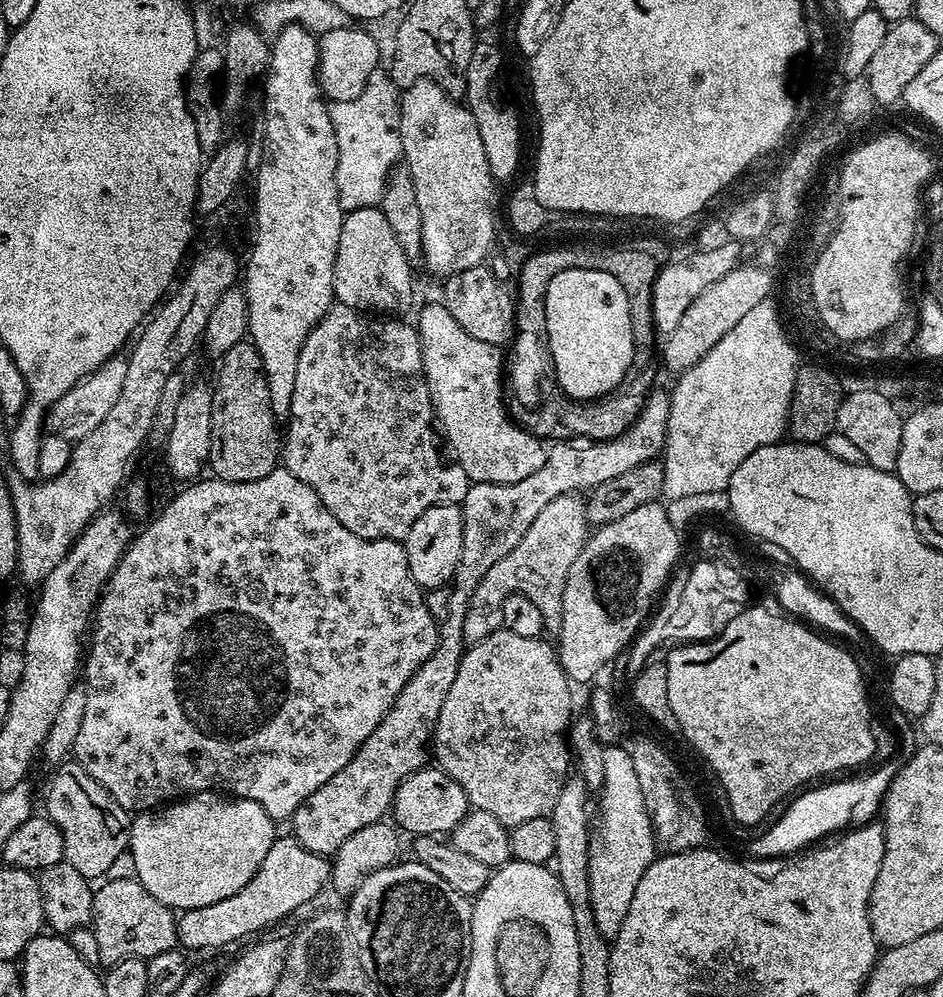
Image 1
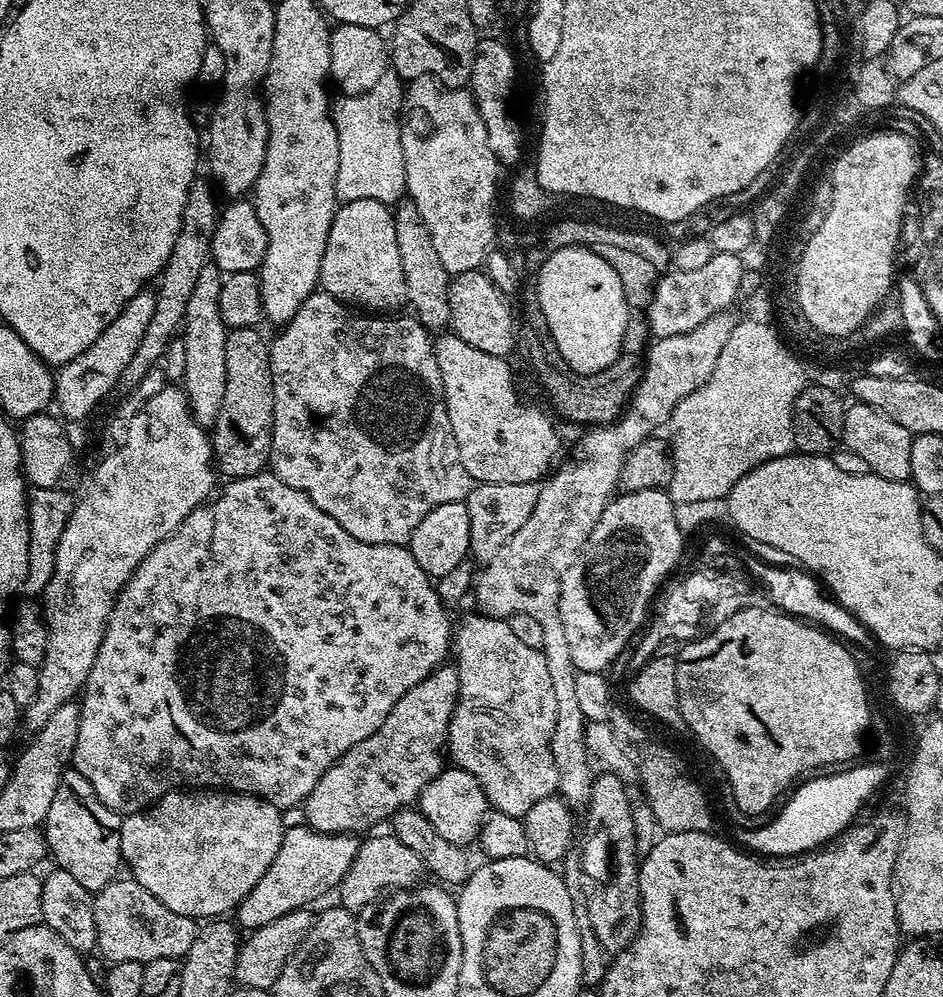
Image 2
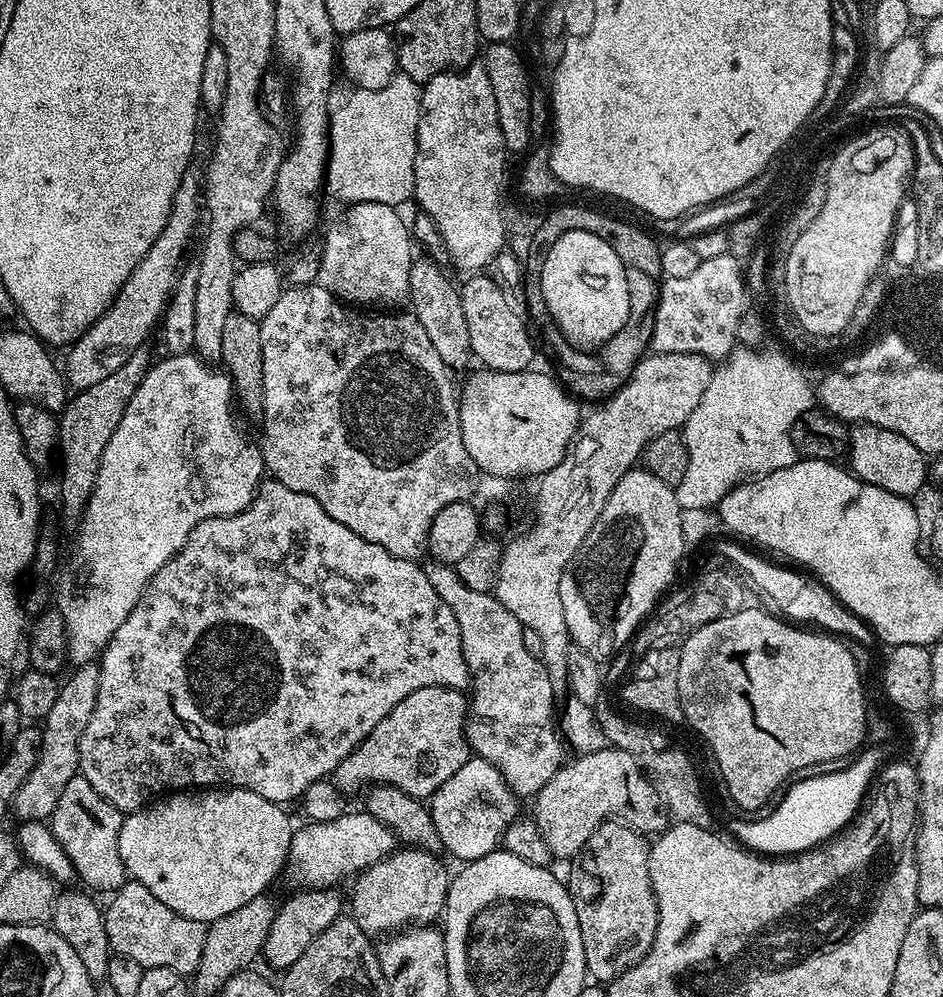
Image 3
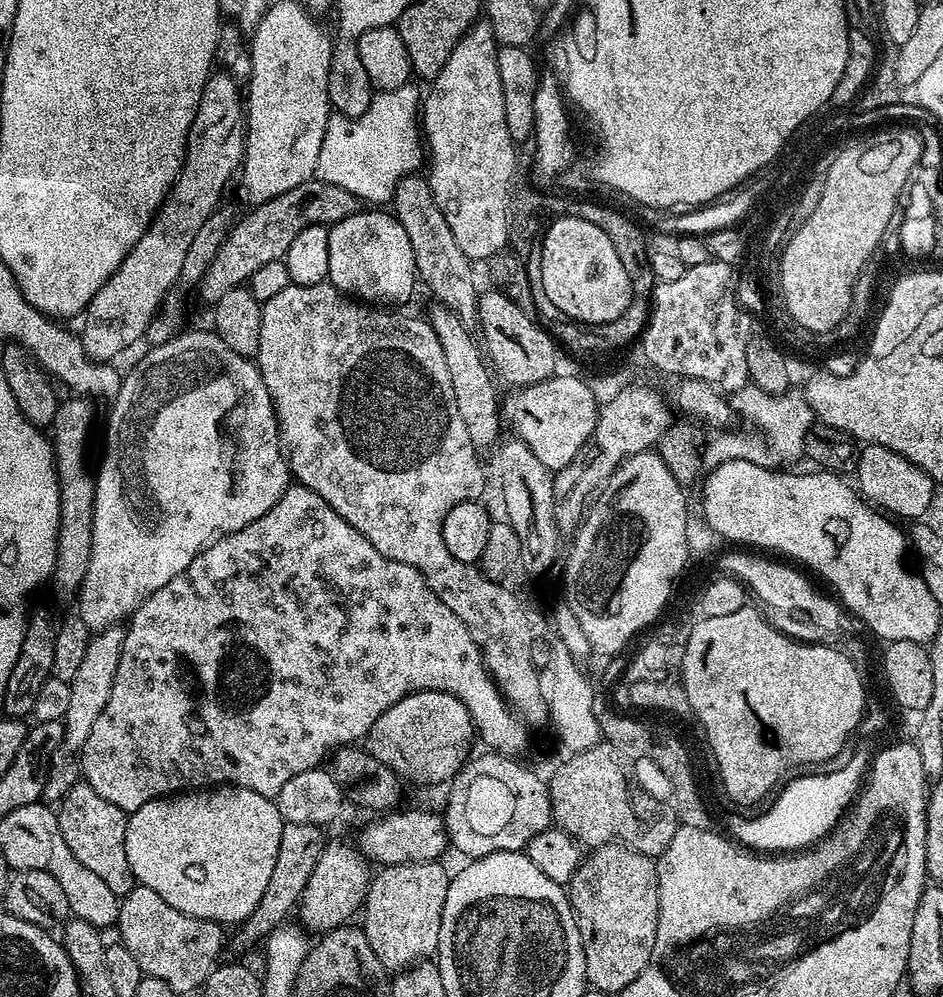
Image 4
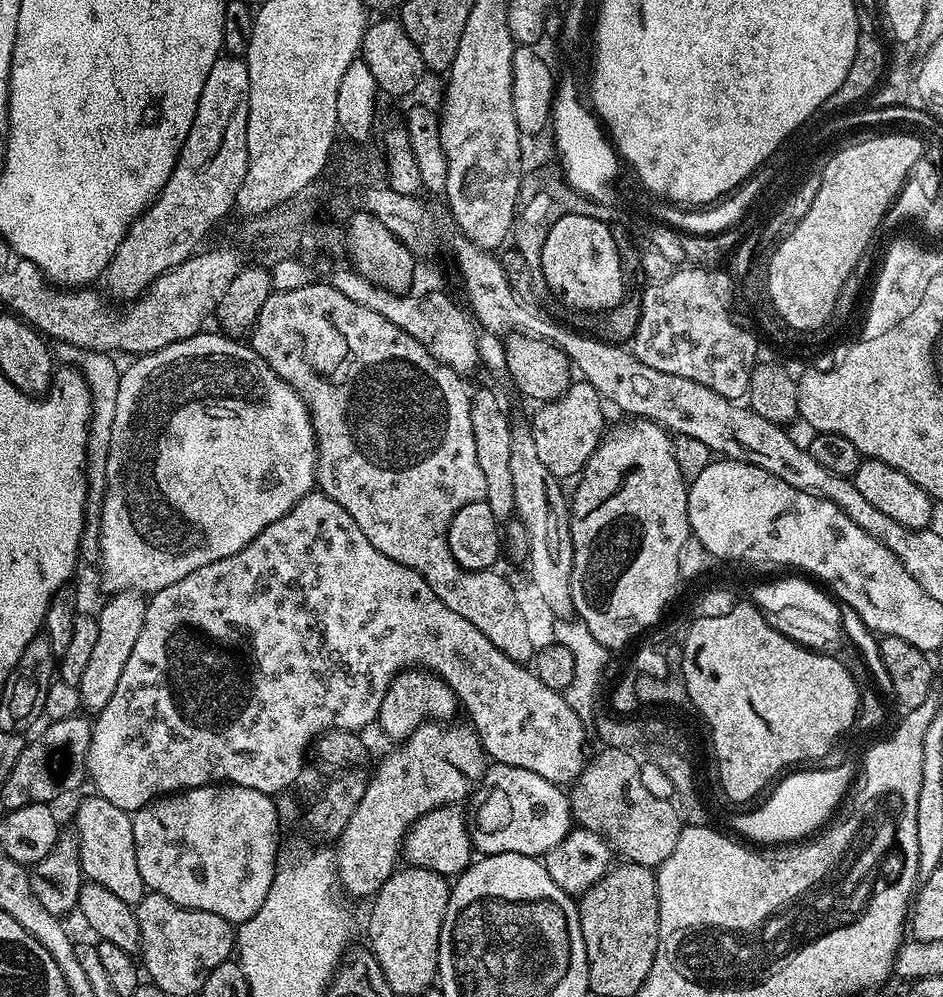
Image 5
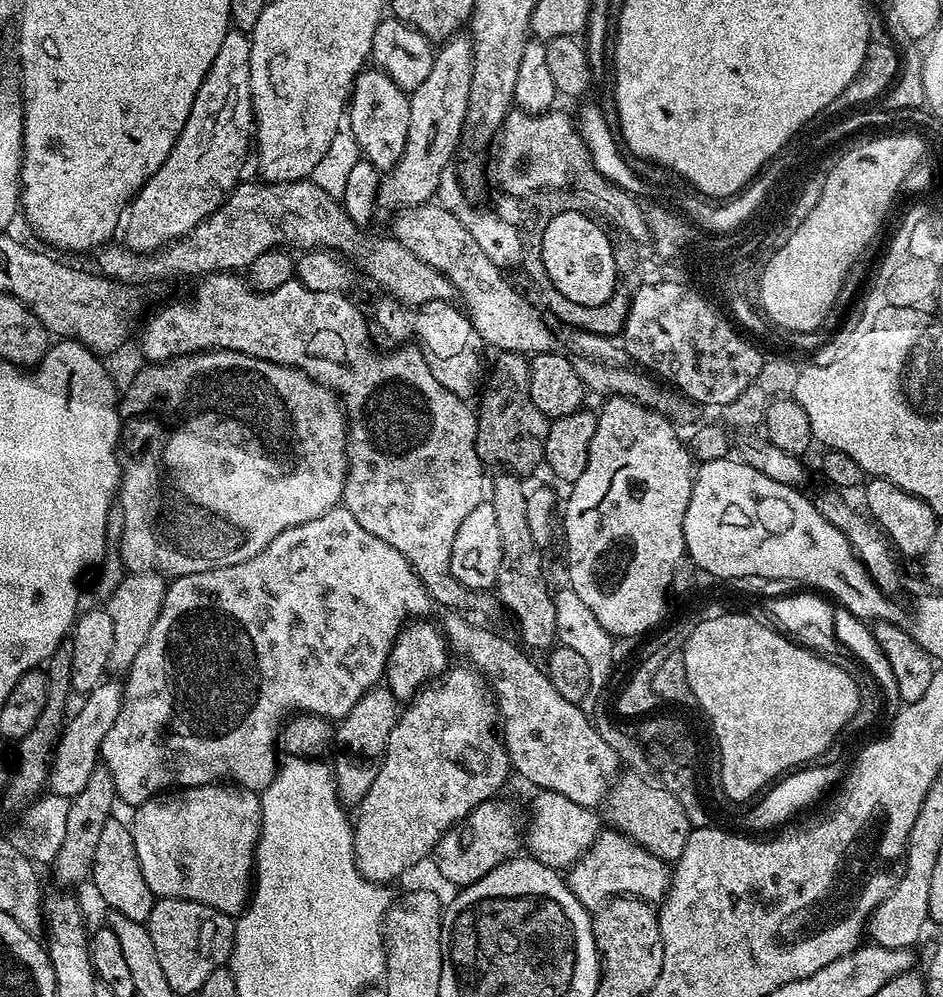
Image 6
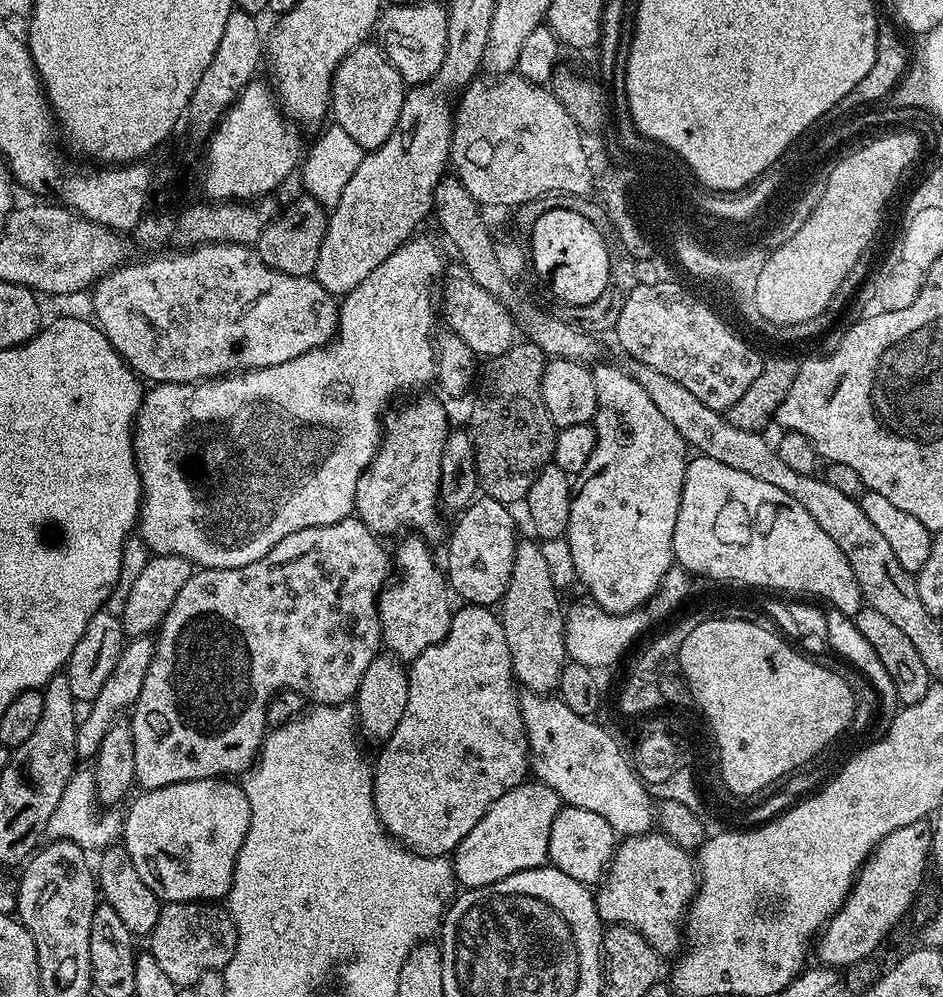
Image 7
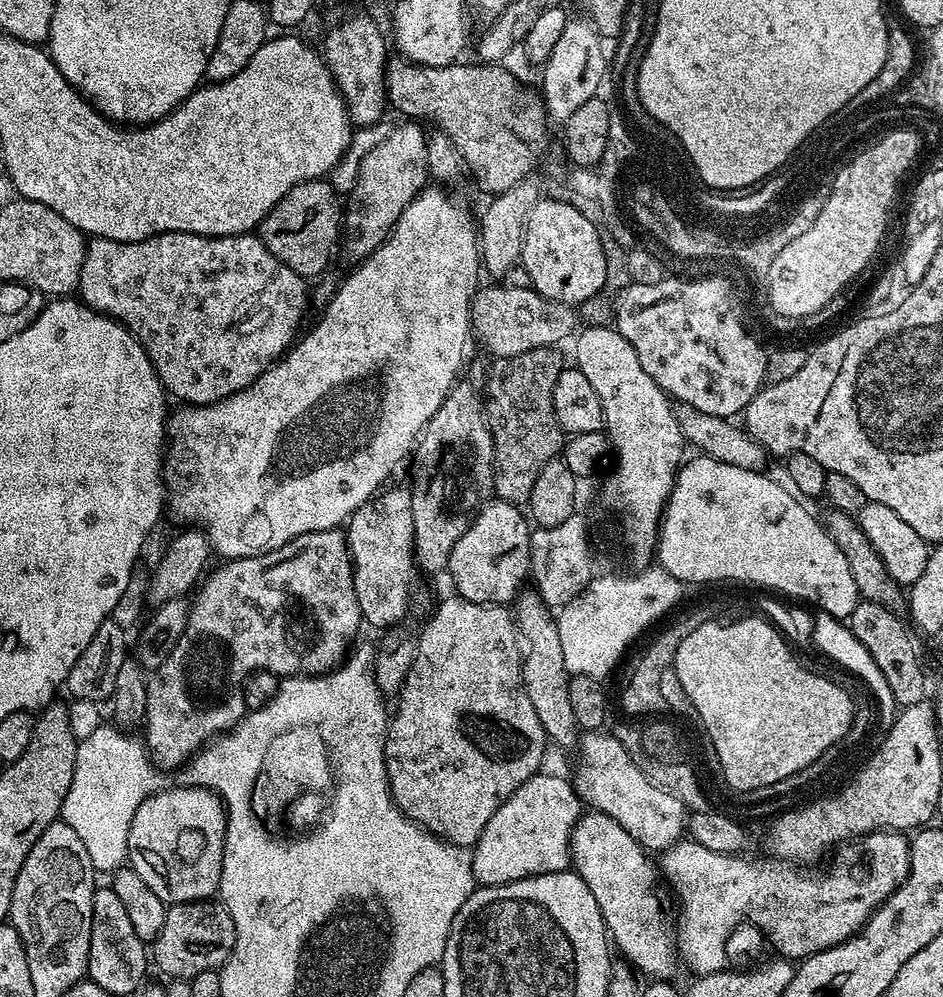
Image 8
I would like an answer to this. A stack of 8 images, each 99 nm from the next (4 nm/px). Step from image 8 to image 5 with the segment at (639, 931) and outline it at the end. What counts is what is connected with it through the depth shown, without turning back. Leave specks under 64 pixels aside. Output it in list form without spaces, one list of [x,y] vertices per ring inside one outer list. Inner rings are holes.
[[[493,763],[485,771],[484,777],[476,785],[471,797],[473,812],[470,812],[470,831],[472,846],[477,853],[496,856],[499,852],[513,852],[523,856],[543,858],[546,853],[574,827],[572,818],[572,801],[563,787],[552,784],[546,778],[533,774],[531,770],[522,770],[518,766],[506,766]]]

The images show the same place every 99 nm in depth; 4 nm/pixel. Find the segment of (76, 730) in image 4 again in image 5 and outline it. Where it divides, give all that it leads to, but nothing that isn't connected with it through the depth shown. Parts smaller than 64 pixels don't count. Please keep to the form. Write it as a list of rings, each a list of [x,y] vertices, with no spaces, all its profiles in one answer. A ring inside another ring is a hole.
[[[118,592],[109,595],[107,599],[96,616],[98,639],[78,686],[81,705],[85,709],[89,708],[87,711],[92,714],[103,710],[110,698],[114,698],[114,690],[118,690],[118,678],[122,678],[122,670],[126,670],[126,662],[134,651],[134,642],[138,642],[138,634],[142,634],[148,609],[148,600],[139,592]]]

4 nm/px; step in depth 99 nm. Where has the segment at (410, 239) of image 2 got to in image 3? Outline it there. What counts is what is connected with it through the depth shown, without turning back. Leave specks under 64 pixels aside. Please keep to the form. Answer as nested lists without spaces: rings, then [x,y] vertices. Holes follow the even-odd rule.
[[[424,258],[428,260],[413,259],[410,266],[410,282],[409,294],[407,299],[412,304],[410,308],[411,315],[418,318],[418,322],[422,322],[422,330],[426,330],[426,335],[430,338],[430,343],[434,346],[434,350],[438,350],[438,358],[442,358],[442,362],[446,362],[446,366],[450,370],[456,368],[464,368],[468,364],[468,360],[473,359],[472,347],[470,346],[470,333],[466,331],[466,314],[462,314],[462,298],[460,297],[457,285],[452,285],[448,281],[448,276],[435,264],[435,259]]]

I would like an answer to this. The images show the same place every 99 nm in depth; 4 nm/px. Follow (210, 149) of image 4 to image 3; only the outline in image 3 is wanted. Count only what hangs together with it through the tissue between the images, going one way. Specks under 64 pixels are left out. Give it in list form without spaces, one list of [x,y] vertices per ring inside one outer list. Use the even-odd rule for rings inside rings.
[[[189,170],[184,173],[182,182],[178,186],[178,194],[174,194],[172,213],[168,216],[162,234],[158,234],[158,238],[154,240],[154,246],[150,246],[150,250],[144,255],[142,262],[138,262],[138,266],[134,266],[130,278],[126,278],[126,282],[118,290],[112,307],[104,315],[99,316],[67,349],[68,361],[63,361],[62,371],[67,379],[69,389],[89,388],[97,382],[102,382],[102,378],[106,378],[106,374],[114,374],[114,370],[118,370],[118,366],[122,366],[122,362],[126,362],[126,358],[130,358],[130,354],[134,354],[134,350],[142,347],[145,343],[144,339],[151,332],[153,335],[158,321],[164,315],[164,308],[168,305],[171,290],[176,284],[182,261],[185,259],[185,257],[183,258],[184,247],[187,246],[188,239],[192,236],[192,227],[199,220],[201,223],[202,220],[202,180],[199,175],[196,177],[194,172]]]

